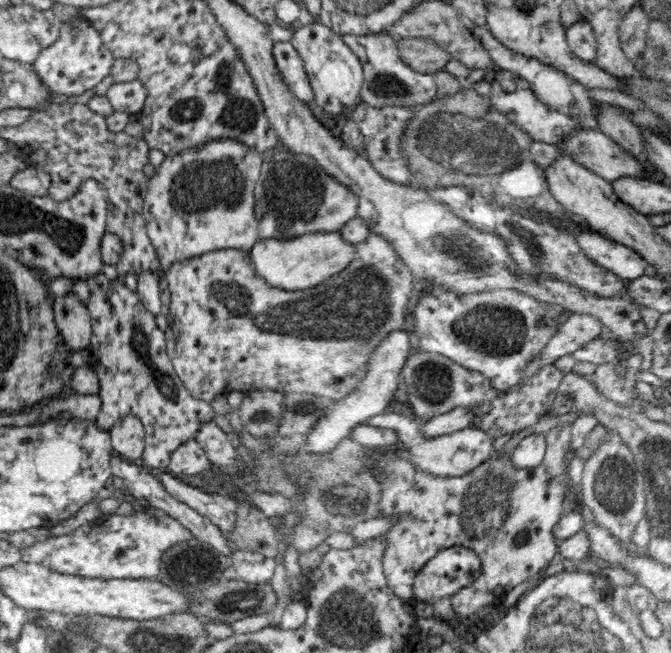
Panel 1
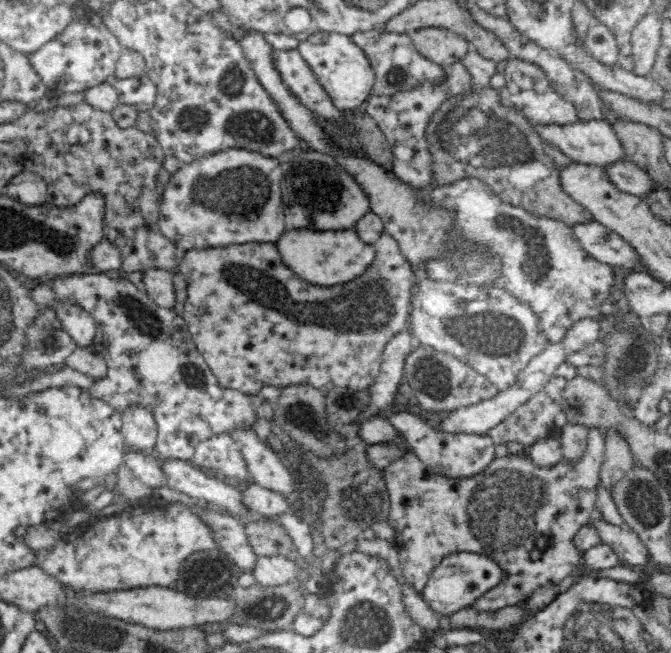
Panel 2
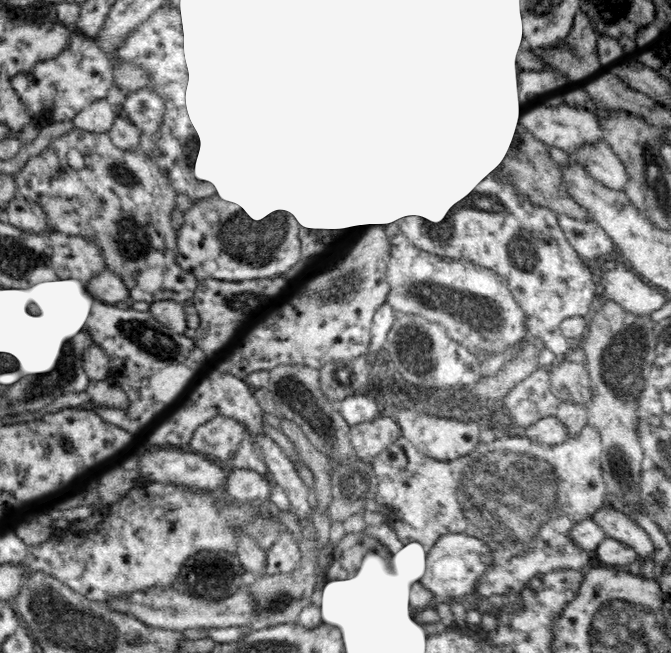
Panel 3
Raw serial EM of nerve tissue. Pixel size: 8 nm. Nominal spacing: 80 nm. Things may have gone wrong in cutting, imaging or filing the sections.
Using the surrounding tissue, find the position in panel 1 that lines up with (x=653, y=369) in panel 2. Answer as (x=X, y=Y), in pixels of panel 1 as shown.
(x=646, y=359)

